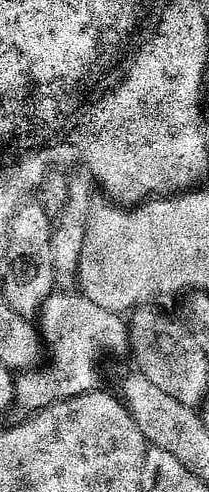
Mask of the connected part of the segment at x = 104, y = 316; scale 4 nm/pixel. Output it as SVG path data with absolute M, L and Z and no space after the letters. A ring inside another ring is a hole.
M64 293L53 294L43 303L38 316L42 325L42 333L48 343L51 355L50 363L43 371L27 370L16 383L16 393L22 397L24 413L33 415L58 402L80 395L99 392L100 365L108 356L126 354L130 348L129 324L121 315L108 311L93 303L86 296L68 297ZM50 305L58 305L58 309L50 309Z

